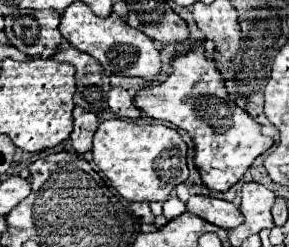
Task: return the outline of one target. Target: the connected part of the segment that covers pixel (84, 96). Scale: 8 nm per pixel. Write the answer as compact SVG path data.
M63 46L53 58L57 62L69 62L75 66L77 92L73 100L77 106L95 114L105 112L109 108L107 106L107 94L111 90L109 76L103 72L103 68L97 64L95 58L73 46Z

